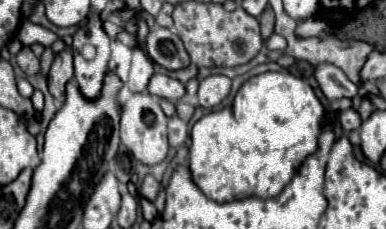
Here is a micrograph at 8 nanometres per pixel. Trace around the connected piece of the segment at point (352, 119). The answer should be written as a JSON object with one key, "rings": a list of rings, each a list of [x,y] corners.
{"rings":[[[345,109],[339,115],[339,123],[341,123],[343,131],[355,131],[355,129],[361,127],[361,117],[355,109]]]}

